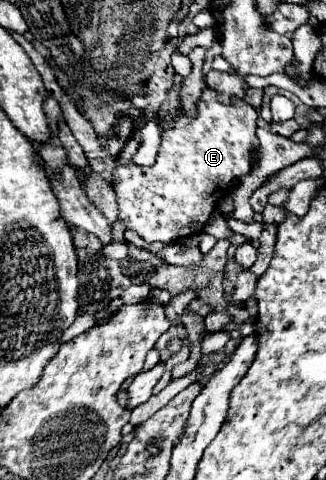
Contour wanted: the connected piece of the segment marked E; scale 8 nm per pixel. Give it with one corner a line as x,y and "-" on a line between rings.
203,90
201,98
197,100
197,112
193,116
187,116
187,112
181,110
161,132
161,146
153,166
137,166
129,162
115,168
113,190
119,204
119,220
123,222
123,226
137,232
145,242
157,240
163,244
201,232
229,184
235,178
249,174
259,146
255,130
257,110
253,110
239,98
231,98
229,104
223,104
215,90

